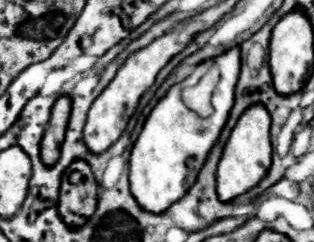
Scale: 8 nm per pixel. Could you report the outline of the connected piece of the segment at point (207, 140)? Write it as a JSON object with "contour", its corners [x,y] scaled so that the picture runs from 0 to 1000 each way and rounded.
{"contour":[[[745,194],[713,227],[682,244],[701,285],[701,343],[682,376],[682,467],[656,492],[631,483],[618,459],[592,450],[580,417],[580,368],[599,351],[592,335],[554,351],[522,409],[471,475],[452,550],[439,558],[420,632],[414,632],[414,798],[433,839],[490,888],[522,880],[548,839],[573,831],[599,781],[618,764],[669,616],[682,607],[726,467],[745,426],[745,360],[764,302],[764,202]]]}

